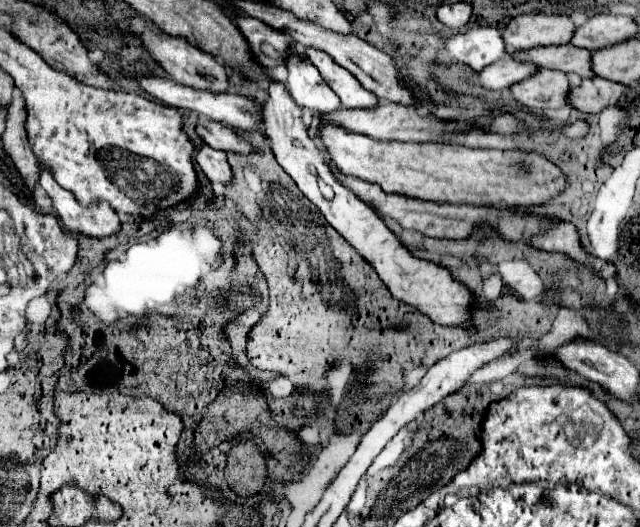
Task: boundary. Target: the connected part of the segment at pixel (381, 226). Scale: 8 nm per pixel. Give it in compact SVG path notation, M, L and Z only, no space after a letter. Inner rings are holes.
M270 80L268 86L268 98L262 102L262 136L270 140L270 148L274 152L276 162L284 168L284 172L296 182L296 186L302 190L302 194L318 206L326 222L352 246L356 252L372 264L384 286L390 290L390 294L406 302L426 316L430 316L434 322L444 326L468 326L470 322L470 304L474 302L472 292L452 280L450 272L434 262L418 260L414 258L390 232L390 228L382 222L382 218L374 212L372 206L362 202L352 190L348 190L344 184L340 184L334 178L334 172L324 156L322 150L318 150L316 142L310 140L306 126L302 122L302 108L294 102L294 98L288 94L286 84L278 80Z

